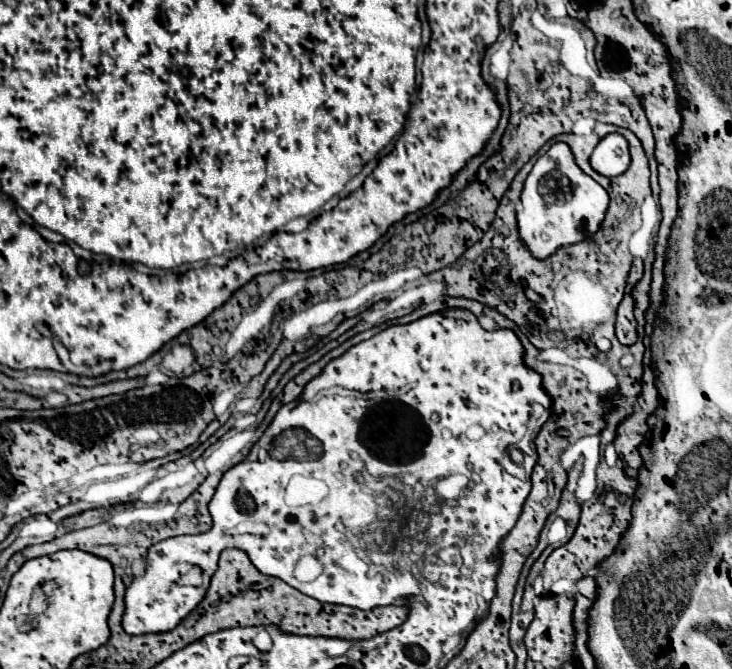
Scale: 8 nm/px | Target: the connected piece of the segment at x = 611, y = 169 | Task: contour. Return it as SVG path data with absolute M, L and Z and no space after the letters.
M609 133L591 155L591 167L601 175L623 175L631 163L629 143L621 133Z

